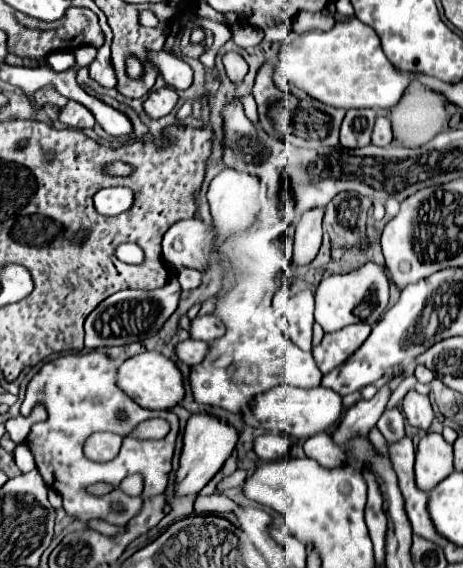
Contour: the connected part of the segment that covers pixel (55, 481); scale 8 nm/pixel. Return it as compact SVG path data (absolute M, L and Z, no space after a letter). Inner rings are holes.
M100 351L68 353L42 365L42 369L30 379L24 403L20 407L22 417L28 417L38 401L46 405L48 421L34 423L24 443L34 453L34 461L44 483L64 499L66 513L74 519L80 519L86 525L92 519L102 519L112 525L126 525L142 511L146 499L166 491L168 475L172 471L172 457L178 437L178 417L172 411L142 409L140 405L130 401L130 397L116 385L116 377L118 377L118 365L106 353ZM118 411L126 411L128 421L116 421ZM154 417L162 417L170 423L170 433L164 439L156 441L156 439L132 437L136 425ZM96 431L110 431L122 437L122 449L116 459L108 463L98 463L90 461L84 455L84 443ZM132 473L144 475L144 491L138 497L130 497L118 487L120 481ZM96 483L108 483L114 489L106 495L92 495L88 487ZM114 501L120 501L126 507L126 511L112 513L110 505Z

